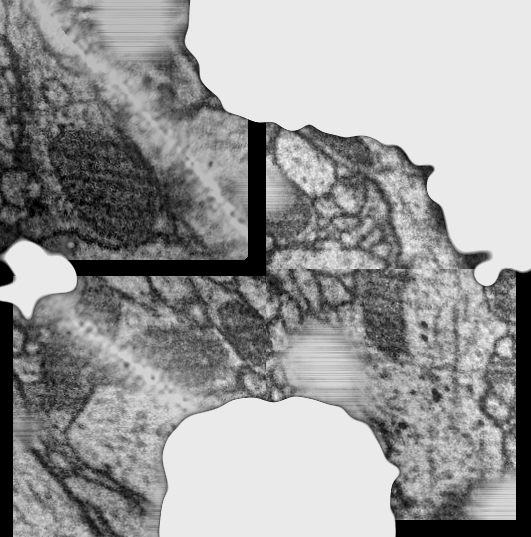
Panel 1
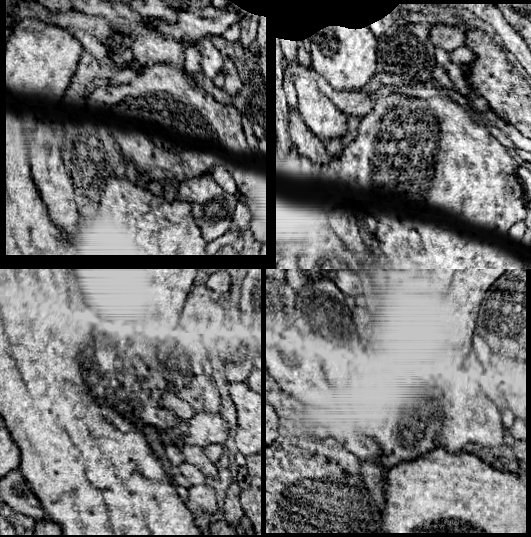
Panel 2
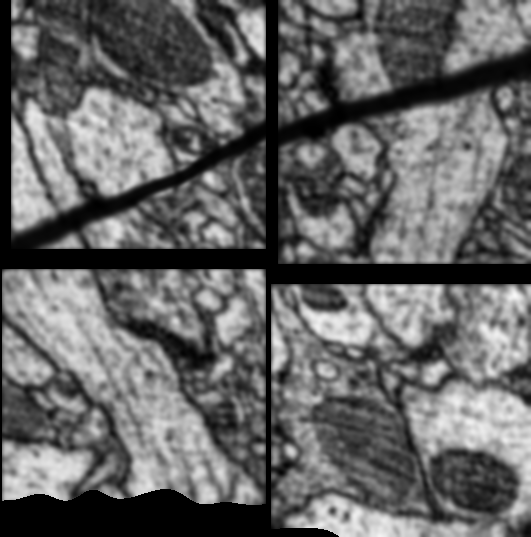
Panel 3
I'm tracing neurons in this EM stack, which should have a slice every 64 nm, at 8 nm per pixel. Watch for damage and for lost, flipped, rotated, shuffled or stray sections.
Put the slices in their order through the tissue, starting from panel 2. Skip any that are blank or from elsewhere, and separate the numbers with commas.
2, 3, 1

